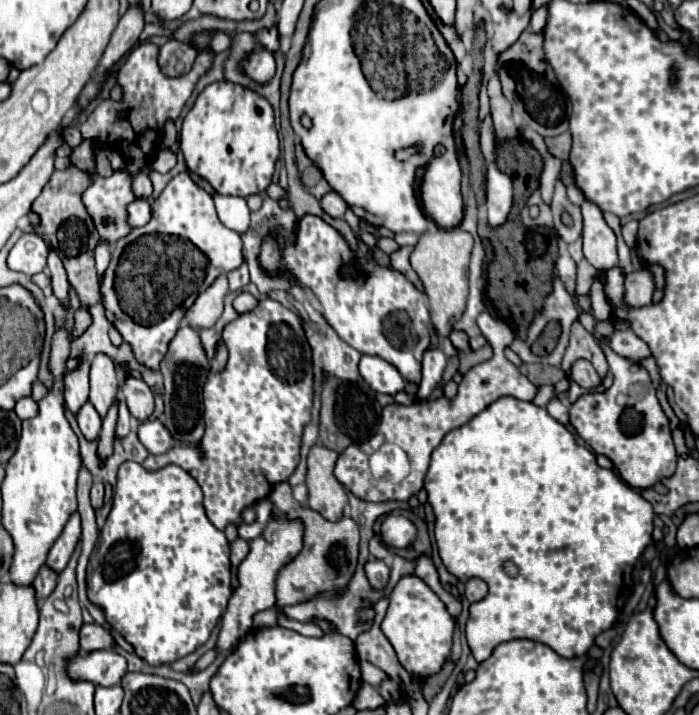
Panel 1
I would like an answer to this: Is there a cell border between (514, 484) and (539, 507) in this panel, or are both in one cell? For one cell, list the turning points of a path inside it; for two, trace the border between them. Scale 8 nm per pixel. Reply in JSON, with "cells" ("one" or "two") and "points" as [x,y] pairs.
{"cells":"one","points":[[522,503]]}

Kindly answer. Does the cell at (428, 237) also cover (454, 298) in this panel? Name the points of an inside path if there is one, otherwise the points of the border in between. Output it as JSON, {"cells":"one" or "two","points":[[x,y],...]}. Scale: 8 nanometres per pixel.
{"cells":"one","points":[[455,267]]}

